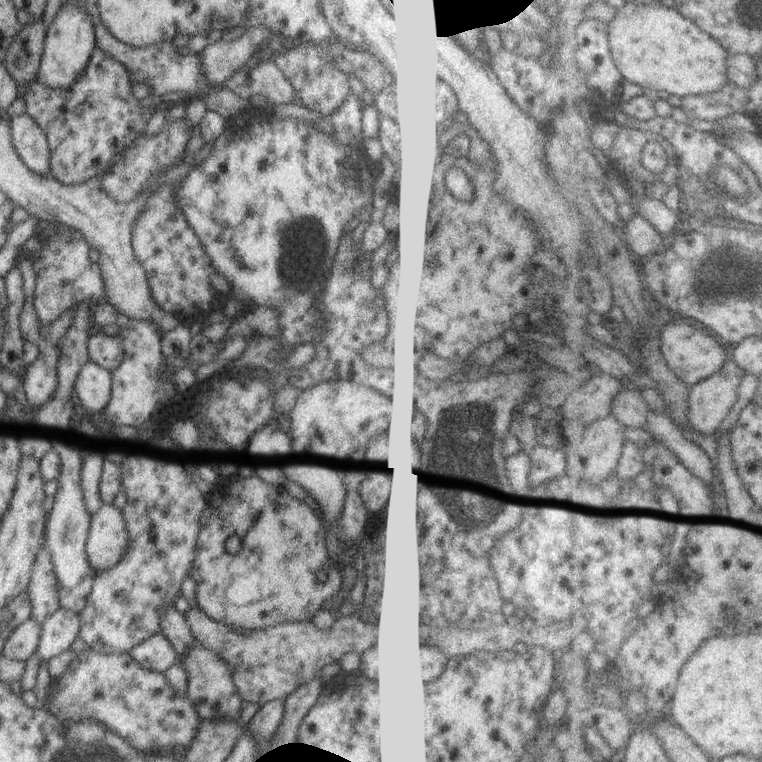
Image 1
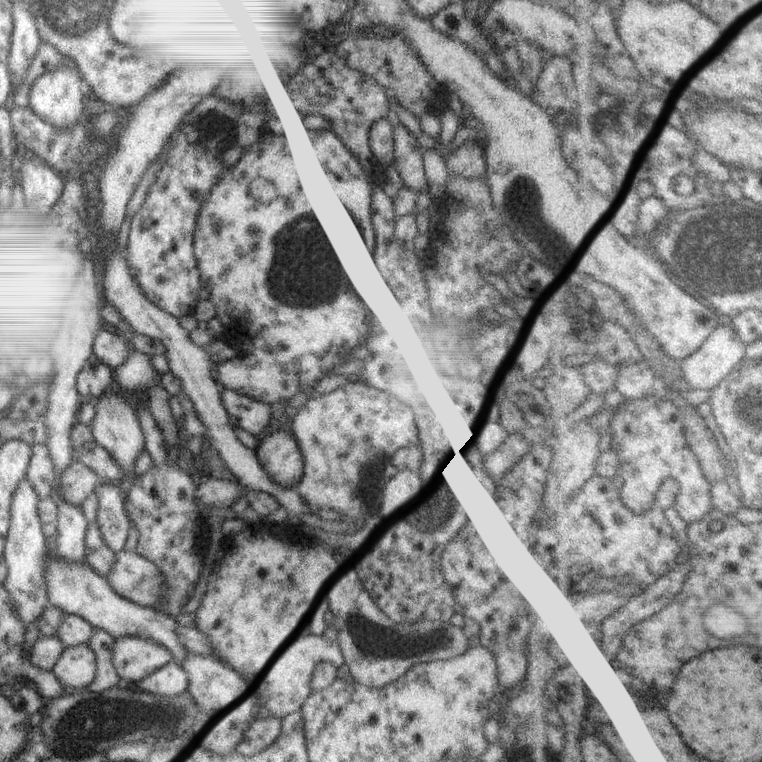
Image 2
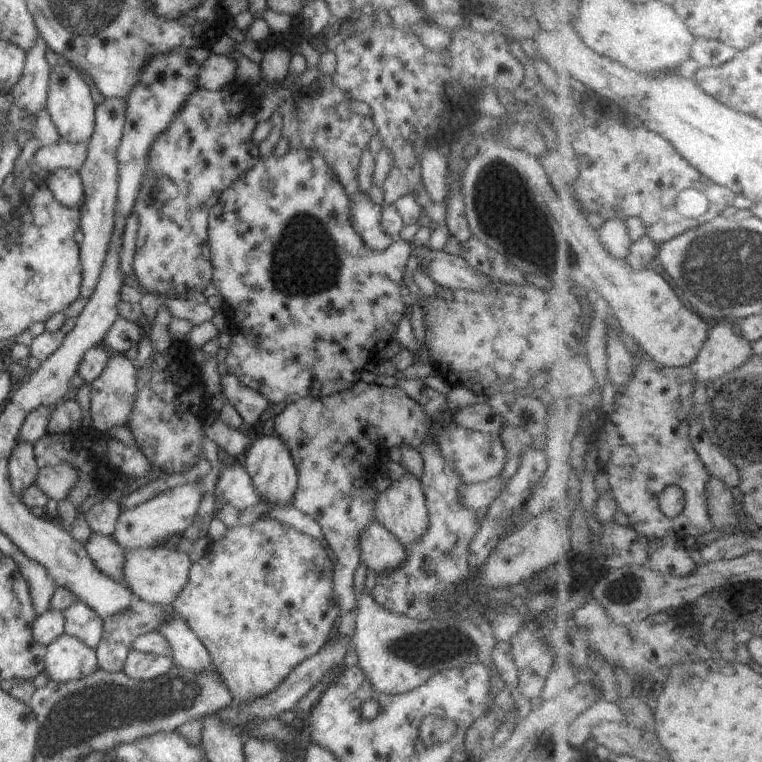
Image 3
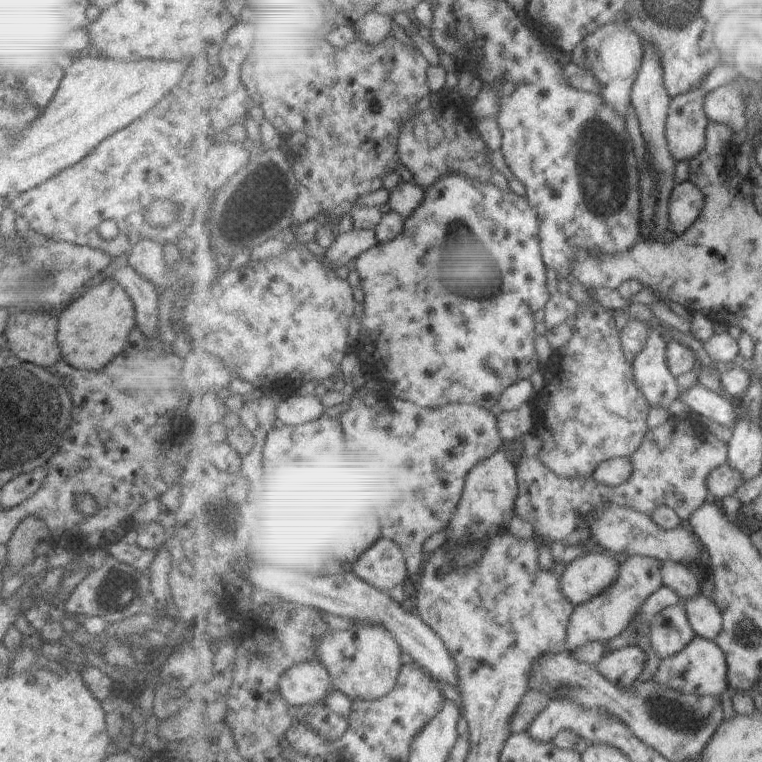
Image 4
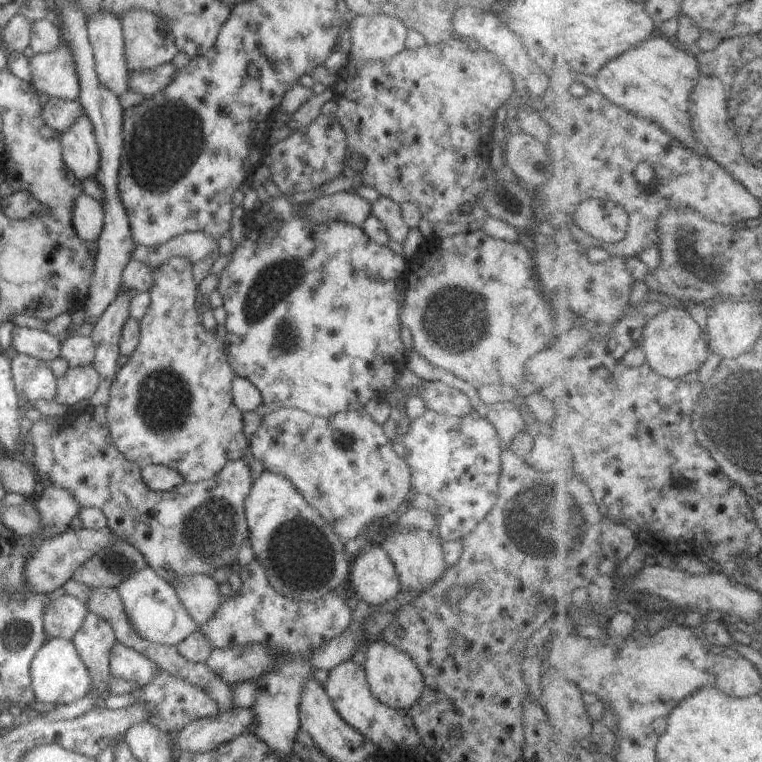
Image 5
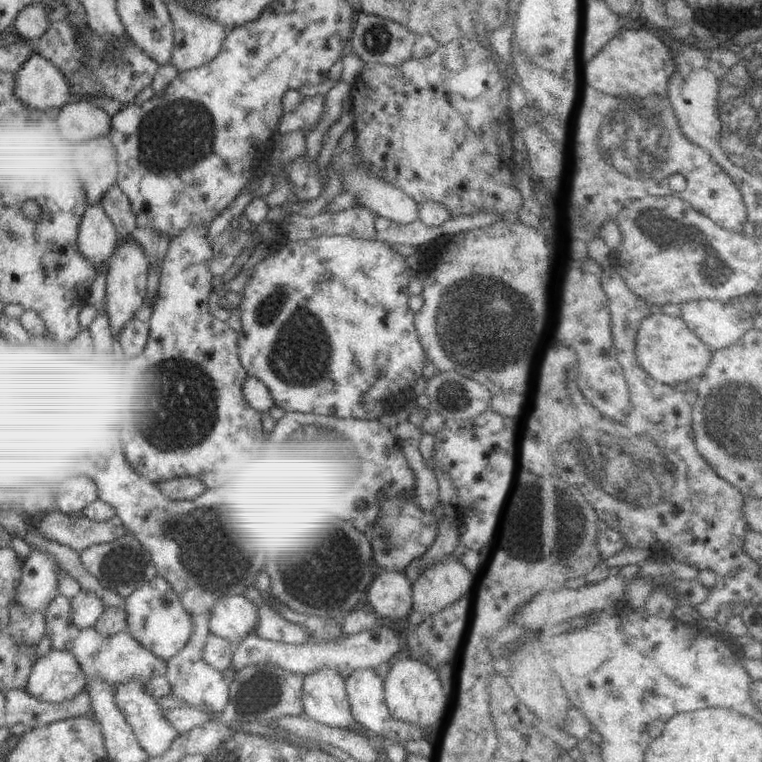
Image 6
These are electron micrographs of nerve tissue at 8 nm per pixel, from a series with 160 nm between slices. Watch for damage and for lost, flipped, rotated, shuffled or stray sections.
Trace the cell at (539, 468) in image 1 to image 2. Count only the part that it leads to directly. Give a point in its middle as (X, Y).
(513, 448)

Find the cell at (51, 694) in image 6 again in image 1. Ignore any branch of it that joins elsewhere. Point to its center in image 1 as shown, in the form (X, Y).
(59, 630)

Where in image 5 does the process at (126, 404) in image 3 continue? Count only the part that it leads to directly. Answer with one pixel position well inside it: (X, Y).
(105, 334)

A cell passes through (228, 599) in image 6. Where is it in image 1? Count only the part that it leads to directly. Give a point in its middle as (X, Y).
(106, 541)

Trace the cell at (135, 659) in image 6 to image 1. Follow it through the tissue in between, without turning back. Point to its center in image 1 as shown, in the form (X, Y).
(154, 653)

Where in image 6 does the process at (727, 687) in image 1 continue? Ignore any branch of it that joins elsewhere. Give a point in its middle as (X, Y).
(709, 760)

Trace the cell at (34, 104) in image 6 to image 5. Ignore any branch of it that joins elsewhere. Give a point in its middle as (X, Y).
(55, 73)

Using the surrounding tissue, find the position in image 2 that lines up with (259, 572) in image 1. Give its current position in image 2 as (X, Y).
(277, 599)

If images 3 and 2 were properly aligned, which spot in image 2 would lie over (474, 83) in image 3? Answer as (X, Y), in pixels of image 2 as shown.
(493, 84)

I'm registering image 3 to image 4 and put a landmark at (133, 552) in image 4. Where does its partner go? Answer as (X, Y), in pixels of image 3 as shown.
(628, 552)

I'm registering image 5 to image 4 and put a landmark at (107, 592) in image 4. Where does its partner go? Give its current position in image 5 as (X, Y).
(654, 592)

